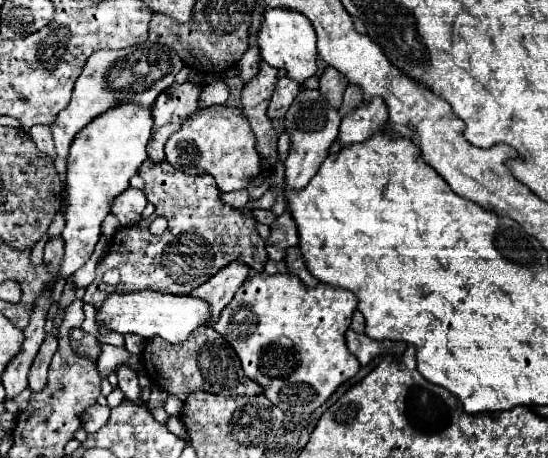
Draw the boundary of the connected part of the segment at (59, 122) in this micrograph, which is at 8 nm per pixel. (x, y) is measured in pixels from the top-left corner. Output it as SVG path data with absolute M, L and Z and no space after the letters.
M151 41L133 45L129 49L93 53L75 81L71 103L57 115L55 123L51 125L51 133L55 139L55 153L57 153L55 169L61 175L65 173L65 159L67 159L71 141L85 125L89 125L89 121L93 121L101 113L121 103L135 103L135 105L141 105L143 109L149 109L153 101L157 99L157 95L169 85L173 85L175 75L179 73L181 67L183 67L183 61L177 57L177 53L173 53L173 49L151 43Z

